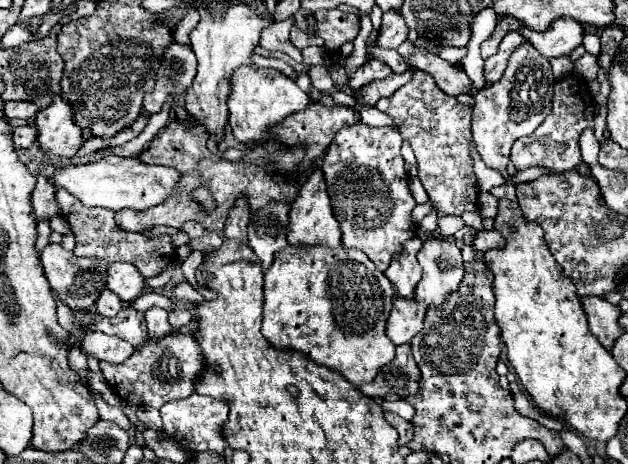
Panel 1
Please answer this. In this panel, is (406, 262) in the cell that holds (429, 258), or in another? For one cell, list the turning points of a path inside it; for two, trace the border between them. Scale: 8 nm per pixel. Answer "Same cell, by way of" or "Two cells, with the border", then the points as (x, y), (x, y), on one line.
Two cells, with the border (413, 299), (414, 290), (423, 276), (423, 268), (417, 259), (418, 252), (422, 249), (423, 243)

